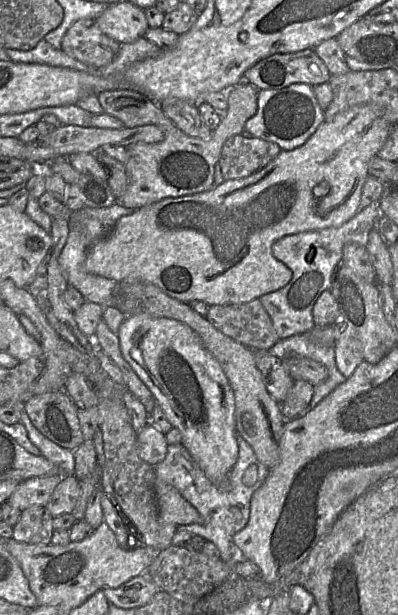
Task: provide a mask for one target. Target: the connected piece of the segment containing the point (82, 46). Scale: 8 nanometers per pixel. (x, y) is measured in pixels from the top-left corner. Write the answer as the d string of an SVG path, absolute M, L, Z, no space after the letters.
M94 18L80 19L66 31L61 50L69 57L95 68L110 64L120 43L104 34Z

